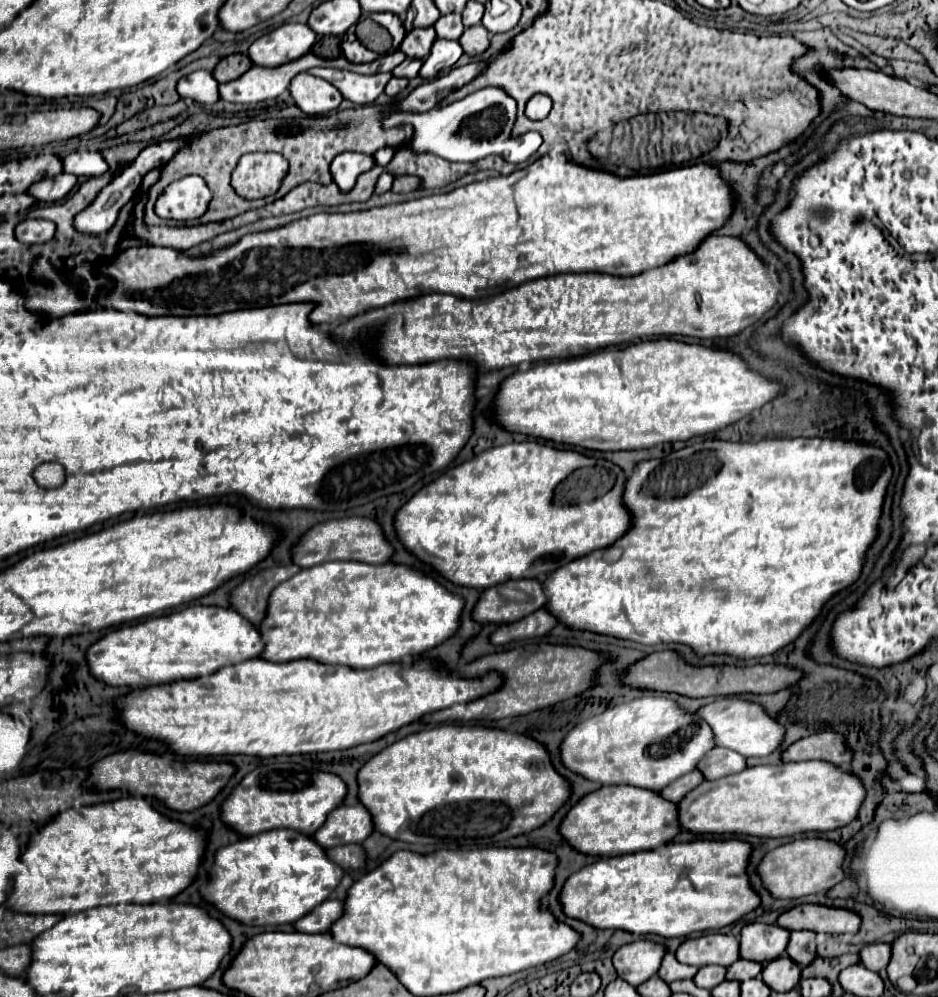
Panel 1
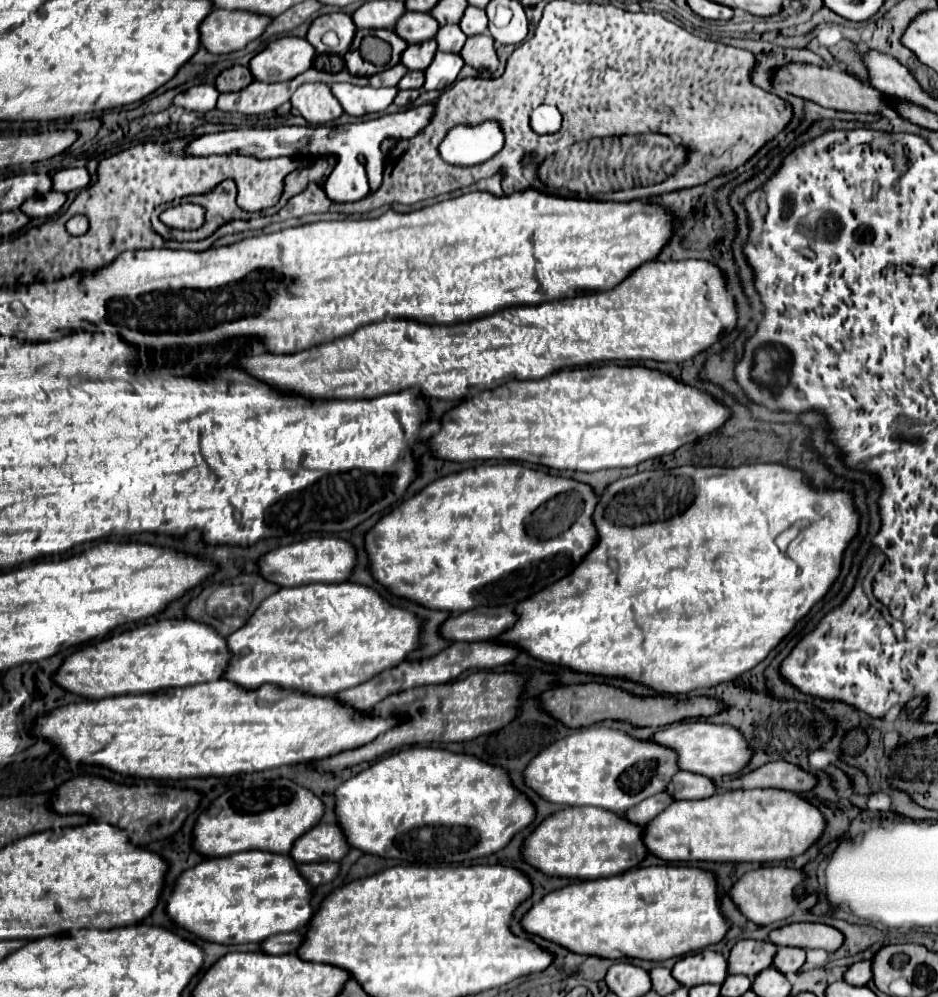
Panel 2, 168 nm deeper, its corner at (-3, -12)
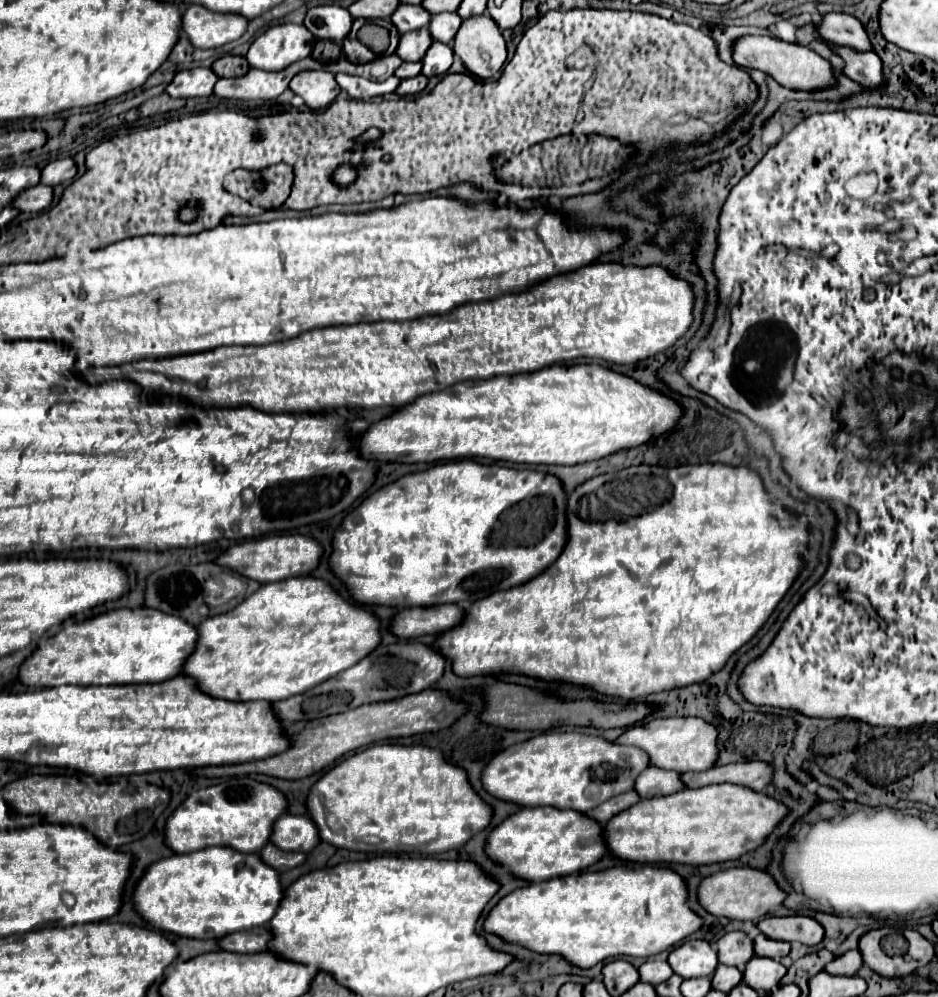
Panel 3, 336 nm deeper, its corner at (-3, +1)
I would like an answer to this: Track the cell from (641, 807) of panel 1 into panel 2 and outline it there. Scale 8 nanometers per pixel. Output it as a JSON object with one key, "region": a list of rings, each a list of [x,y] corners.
{"region":[[[568,807],[546,817],[538,829],[526,837],[524,859],[546,875],[598,879],[624,873],[638,867],[648,855],[644,845],[644,827],[626,819],[624,813],[614,813],[602,807]]]}

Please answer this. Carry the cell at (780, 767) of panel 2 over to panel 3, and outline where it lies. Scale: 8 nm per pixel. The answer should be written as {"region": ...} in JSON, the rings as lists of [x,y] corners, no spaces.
{"region":[[[738,762],[714,766],[704,772],[686,772],[680,776],[686,788],[702,788],[708,784],[738,784],[754,792],[762,792],[772,782],[772,768],[764,762]]]}

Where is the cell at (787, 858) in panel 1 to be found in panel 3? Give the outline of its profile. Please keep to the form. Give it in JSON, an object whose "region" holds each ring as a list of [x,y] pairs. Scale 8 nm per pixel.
{"region":[[[728,868],[712,876],[706,876],[698,886],[698,902],[712,916],[724,916],[728,920],[756,920],[764,918],[772,910],[782,906],[786,892],[782,892],[772,876],[764,870],[752,868]]]}

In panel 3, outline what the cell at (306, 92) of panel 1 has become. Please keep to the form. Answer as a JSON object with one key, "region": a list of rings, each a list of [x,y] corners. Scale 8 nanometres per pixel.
{"region":[[[306,70],[292,78],[290,88],[294,94],[298,94],[306,106],[311,110],[322,110],[334,102],[334,98],[340,94],[340,86],[334,80],[334,74],[324,70]]]}

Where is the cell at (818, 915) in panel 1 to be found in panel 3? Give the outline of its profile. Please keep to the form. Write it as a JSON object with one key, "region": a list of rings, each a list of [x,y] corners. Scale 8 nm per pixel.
{"region":[[[788,916],[788,918],[764,918],[758,922],[764,936],[782,942],[800,942],[804,946],[816,946],[822,942],[824,930],[808,916]]]}

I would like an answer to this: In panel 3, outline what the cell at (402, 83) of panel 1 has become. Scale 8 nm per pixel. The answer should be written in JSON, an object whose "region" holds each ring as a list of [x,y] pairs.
{"region":[[[420,74],[420,76],[414,76],[414,78],[402,80],[396,94],[398,96],[414,96],[414,94],[420,94],[426,86],[428,86],[428,78]]]}

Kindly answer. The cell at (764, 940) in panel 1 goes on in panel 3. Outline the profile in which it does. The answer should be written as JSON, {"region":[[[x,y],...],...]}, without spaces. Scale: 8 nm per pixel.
{"region":[[[728,932],[716,942],[718,962],[744,970],[746,962],[754,956],[754,942],[744,932]]]}

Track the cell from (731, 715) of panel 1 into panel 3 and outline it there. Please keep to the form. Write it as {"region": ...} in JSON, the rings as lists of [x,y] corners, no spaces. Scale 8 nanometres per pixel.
{"region":[[[652,718],[634,728],[624,730],[624,734],[620,734],[614,740],[614,744],[642,748],[650,758],[650,766],[684,774],[702,772],[714,766],[714,760],[718,756],[716,736],[718,730],[712,724],[704,722],[702,718]]]}

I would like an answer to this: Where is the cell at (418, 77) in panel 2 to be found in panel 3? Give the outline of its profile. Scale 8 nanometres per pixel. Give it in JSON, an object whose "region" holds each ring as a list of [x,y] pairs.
{"region":[[[402,62],[402,66],[398,66],[398,70],[394,72],[394,76],[400,78],[400,80],[406,80],[406,78],[418,76],[420,70],[422,70],[420,62]]]}

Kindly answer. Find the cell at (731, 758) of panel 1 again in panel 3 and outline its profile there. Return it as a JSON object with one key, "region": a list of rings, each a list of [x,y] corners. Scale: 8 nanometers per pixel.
{"region":[[[646,768],[634,782],[634,790],[640,798],[656,798],[656,796],[668,796],[678,790],[682,790],[682,782],[678,782],[676,772],[658,770],[658,768]]]}

